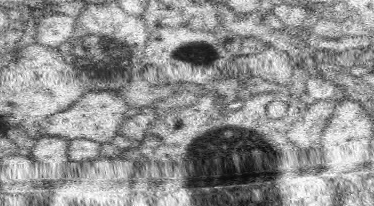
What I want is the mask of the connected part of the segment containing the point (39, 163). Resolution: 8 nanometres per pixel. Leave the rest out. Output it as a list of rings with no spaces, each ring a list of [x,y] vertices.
[[[38,137],[31,147],[29,158],[35,162],[35,170],[40,177],[53,185],[60,183],[65,177],[69,163],[67,155],[69,141],[59,137]]]

